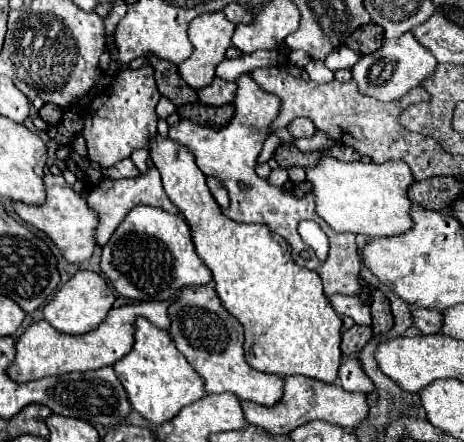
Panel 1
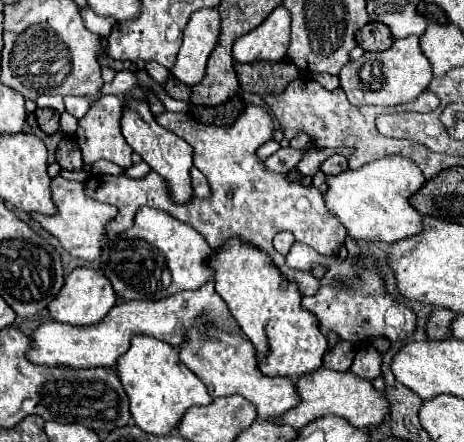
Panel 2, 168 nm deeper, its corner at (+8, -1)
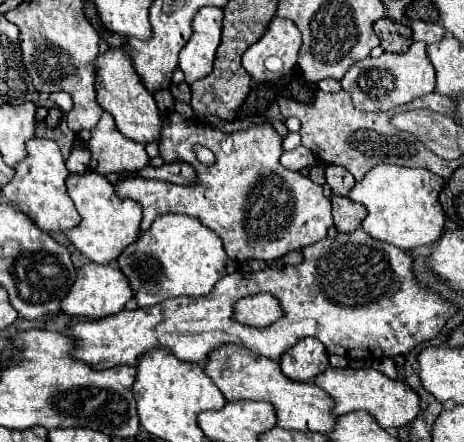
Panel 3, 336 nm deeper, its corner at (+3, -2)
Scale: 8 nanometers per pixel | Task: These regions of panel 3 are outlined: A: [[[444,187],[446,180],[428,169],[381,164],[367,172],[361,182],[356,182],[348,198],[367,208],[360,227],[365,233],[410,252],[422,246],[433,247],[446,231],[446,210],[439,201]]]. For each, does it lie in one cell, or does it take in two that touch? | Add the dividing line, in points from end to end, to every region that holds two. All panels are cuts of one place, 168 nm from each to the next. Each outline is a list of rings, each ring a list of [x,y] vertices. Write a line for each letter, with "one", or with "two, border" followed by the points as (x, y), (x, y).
A: one

